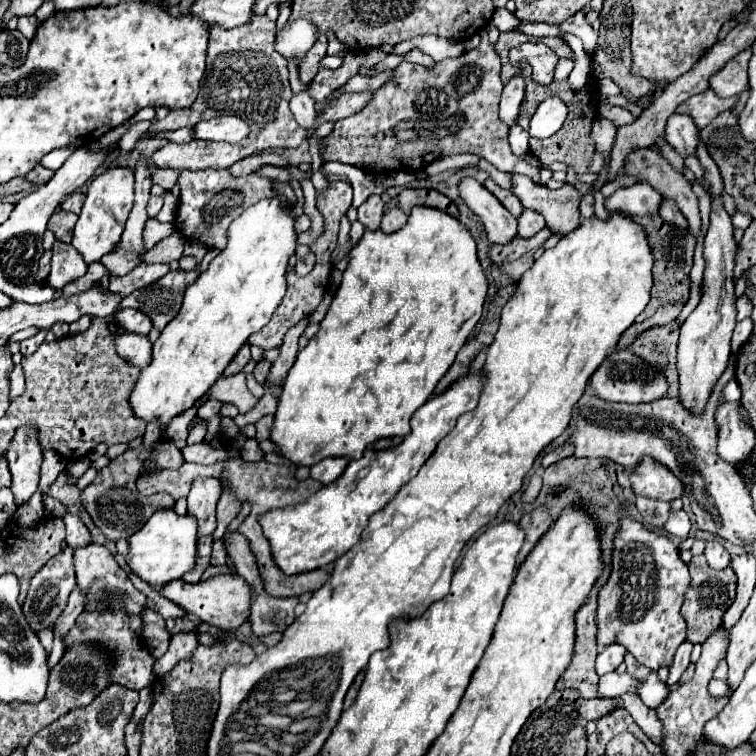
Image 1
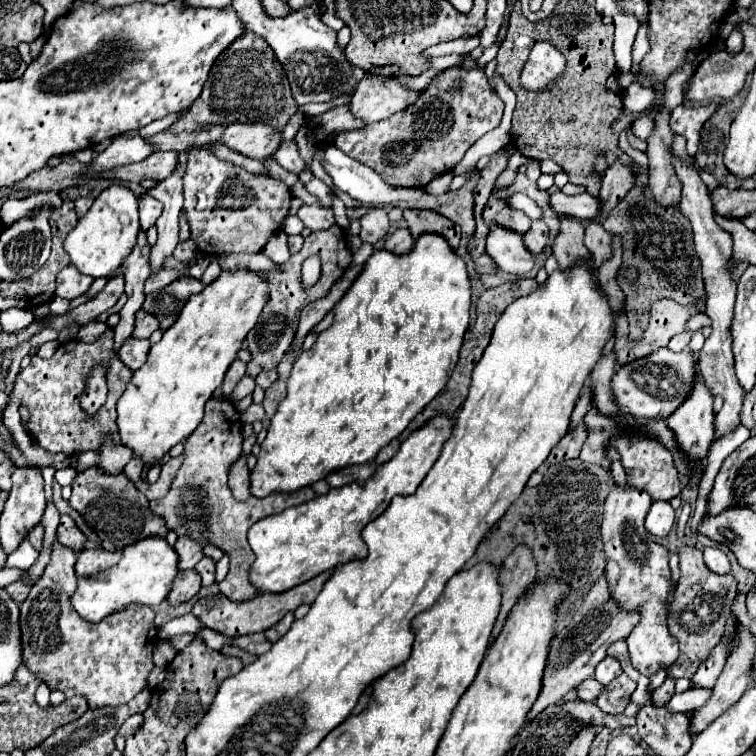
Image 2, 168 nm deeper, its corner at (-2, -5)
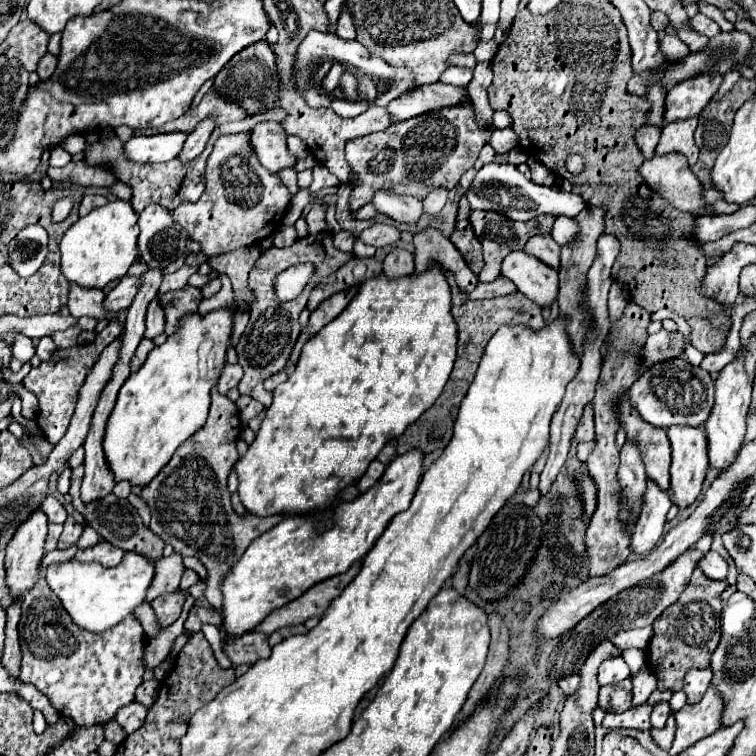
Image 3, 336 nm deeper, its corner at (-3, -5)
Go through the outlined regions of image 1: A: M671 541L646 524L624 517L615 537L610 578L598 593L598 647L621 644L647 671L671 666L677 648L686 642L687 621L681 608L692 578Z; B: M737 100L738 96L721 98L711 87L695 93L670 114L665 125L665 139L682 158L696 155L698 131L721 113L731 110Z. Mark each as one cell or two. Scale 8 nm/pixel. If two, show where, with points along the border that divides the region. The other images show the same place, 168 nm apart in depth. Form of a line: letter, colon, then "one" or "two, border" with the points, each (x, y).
A: one
B: two, border (675, 111), (687, 113), (698, 130)

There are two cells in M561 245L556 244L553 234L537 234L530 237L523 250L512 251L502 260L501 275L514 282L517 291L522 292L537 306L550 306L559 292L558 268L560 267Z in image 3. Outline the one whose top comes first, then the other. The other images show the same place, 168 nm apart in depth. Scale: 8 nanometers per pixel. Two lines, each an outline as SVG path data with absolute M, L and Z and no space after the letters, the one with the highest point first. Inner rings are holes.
M551 233L537 234L530 237L523 250L528 255L543 260L549 267L556 270L560 267L561 245L556 244Z
M524 250L512 251L502 260L501 275L514 282L537 306L550 306L559 292L558 270Z

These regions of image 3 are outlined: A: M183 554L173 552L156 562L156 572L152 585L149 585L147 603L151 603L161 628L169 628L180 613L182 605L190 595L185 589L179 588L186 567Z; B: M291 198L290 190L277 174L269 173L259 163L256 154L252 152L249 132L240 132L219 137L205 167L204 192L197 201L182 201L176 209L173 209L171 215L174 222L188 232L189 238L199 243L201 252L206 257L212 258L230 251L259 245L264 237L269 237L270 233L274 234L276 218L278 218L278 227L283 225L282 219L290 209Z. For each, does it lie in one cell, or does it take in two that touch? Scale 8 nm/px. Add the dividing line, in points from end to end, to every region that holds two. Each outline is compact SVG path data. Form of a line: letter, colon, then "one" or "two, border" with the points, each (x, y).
A: two, border (178, 588), (173, 591), (164, 592), (150, 602)
B: one

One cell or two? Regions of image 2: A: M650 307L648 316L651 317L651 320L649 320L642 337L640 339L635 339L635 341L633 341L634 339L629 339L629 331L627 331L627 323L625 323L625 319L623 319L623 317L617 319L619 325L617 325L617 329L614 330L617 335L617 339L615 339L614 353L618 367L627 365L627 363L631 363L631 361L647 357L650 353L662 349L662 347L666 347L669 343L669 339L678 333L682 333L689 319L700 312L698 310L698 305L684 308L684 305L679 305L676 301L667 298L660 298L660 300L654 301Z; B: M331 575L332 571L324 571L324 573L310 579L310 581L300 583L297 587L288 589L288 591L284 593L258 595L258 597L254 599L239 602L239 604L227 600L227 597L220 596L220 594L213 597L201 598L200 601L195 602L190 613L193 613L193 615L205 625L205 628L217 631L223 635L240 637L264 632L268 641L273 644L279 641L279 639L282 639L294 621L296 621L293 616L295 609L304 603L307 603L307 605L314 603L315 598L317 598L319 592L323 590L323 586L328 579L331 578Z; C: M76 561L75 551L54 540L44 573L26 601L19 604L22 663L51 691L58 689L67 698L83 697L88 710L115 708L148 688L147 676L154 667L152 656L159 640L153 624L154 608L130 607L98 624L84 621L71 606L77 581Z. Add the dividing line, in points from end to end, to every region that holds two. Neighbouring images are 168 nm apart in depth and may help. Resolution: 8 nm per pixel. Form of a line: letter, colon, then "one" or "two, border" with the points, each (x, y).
A: one
B: two, border (292, 612), (288, 612), (264, 632)
C: one

